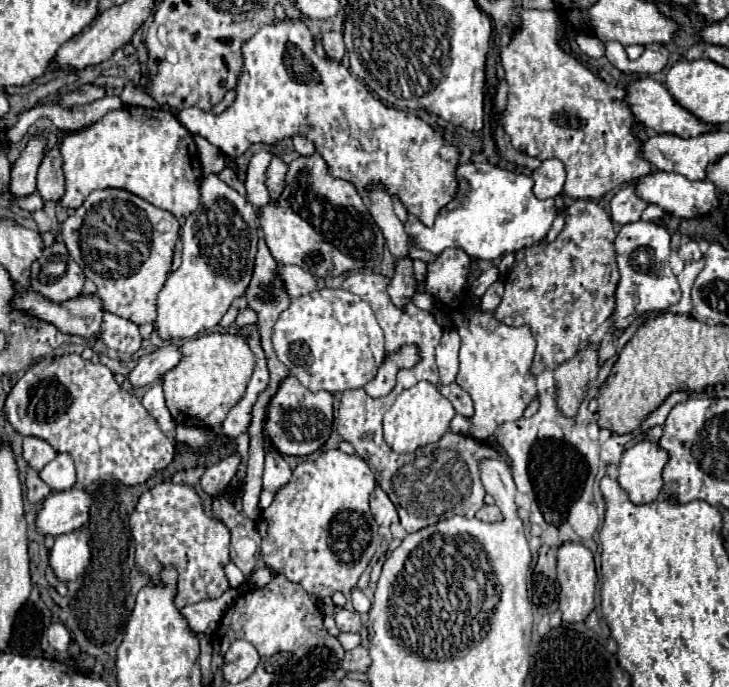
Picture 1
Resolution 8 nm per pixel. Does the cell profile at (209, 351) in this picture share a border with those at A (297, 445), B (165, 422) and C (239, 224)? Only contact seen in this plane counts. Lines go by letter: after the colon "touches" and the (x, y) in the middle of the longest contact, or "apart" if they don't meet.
A: apart
B: touches (166, 405)
C: touches (192, 338)

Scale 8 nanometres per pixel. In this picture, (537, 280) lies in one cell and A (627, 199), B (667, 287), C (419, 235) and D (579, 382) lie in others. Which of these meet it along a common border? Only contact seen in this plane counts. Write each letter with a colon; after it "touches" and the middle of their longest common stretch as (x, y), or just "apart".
A: touches (611, 220)
B: touches (618, 274)
C: touches (529, 246)
D: touches (570, 357)

